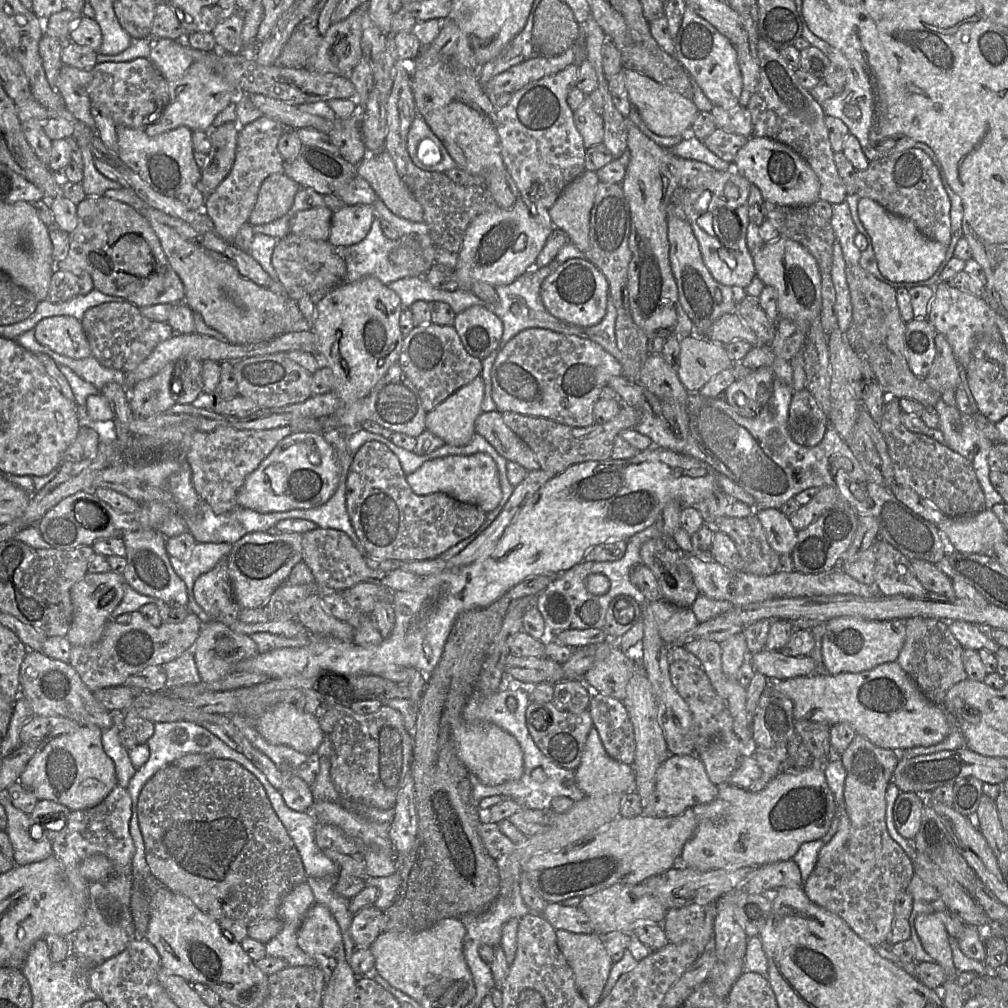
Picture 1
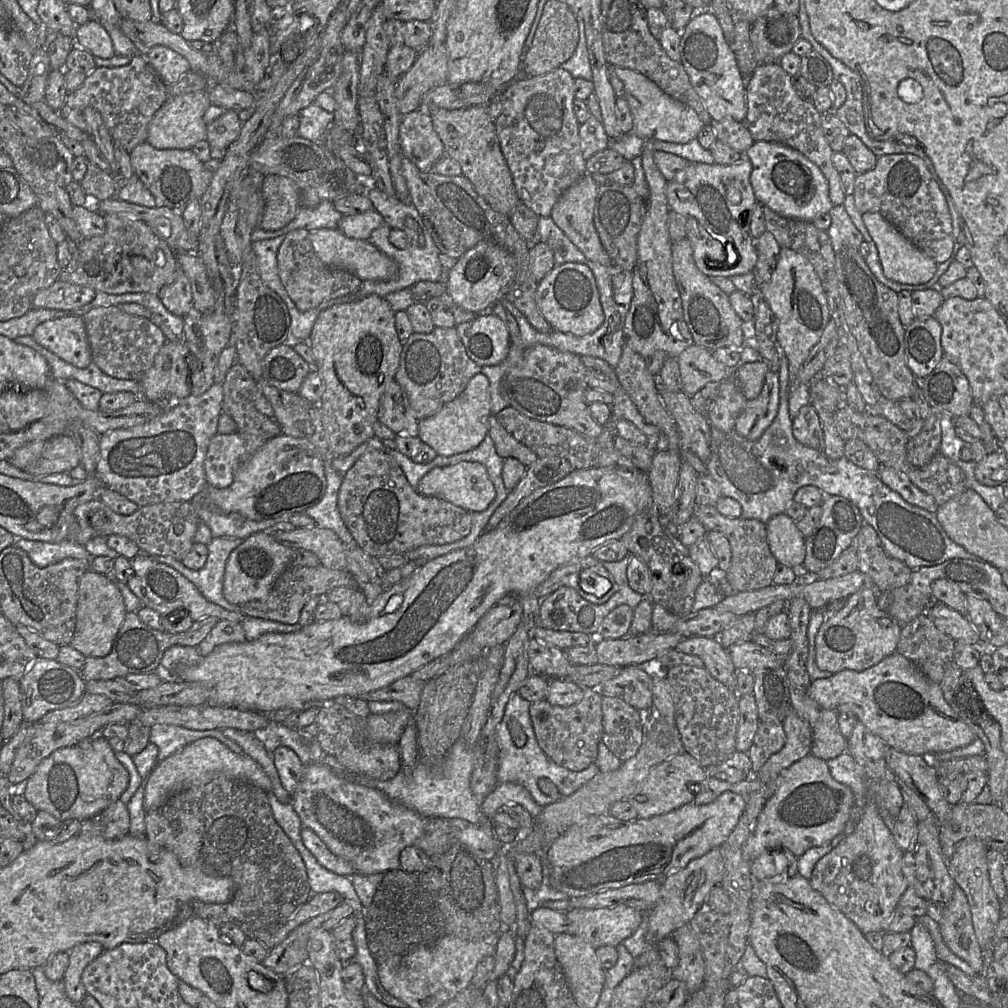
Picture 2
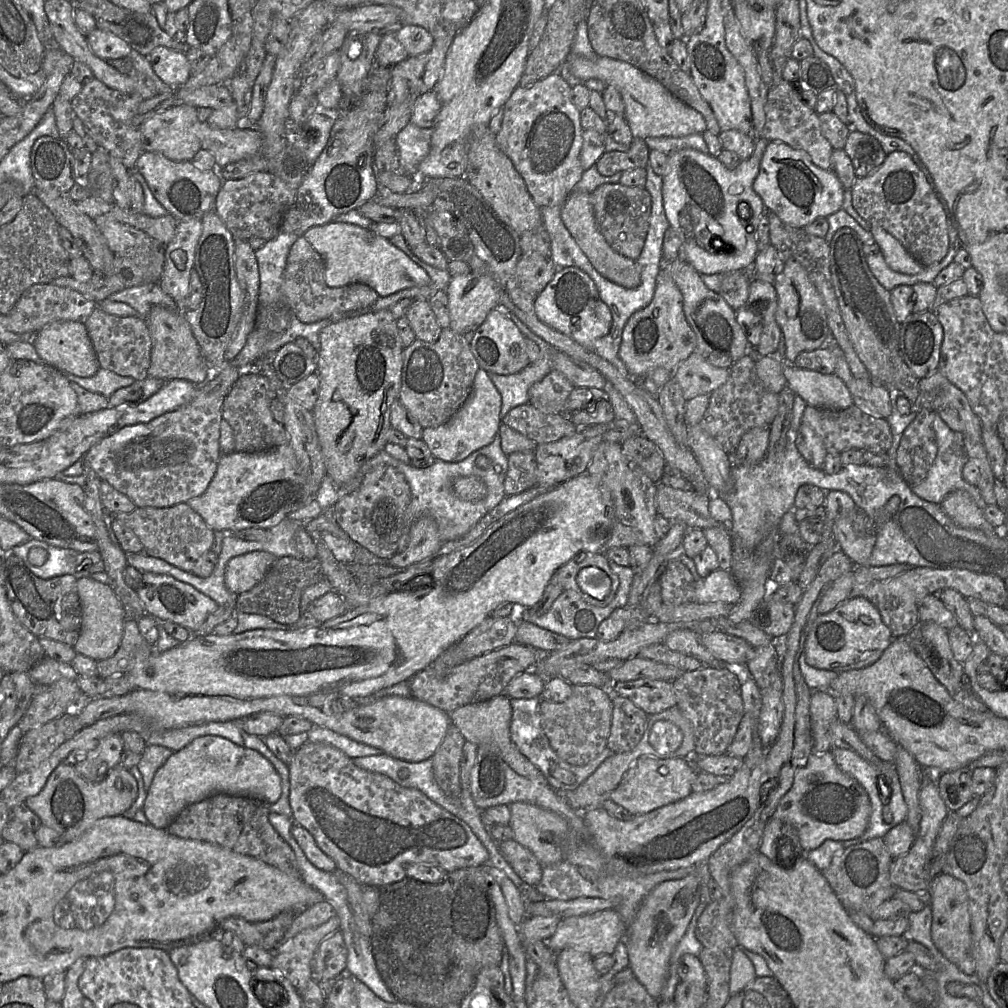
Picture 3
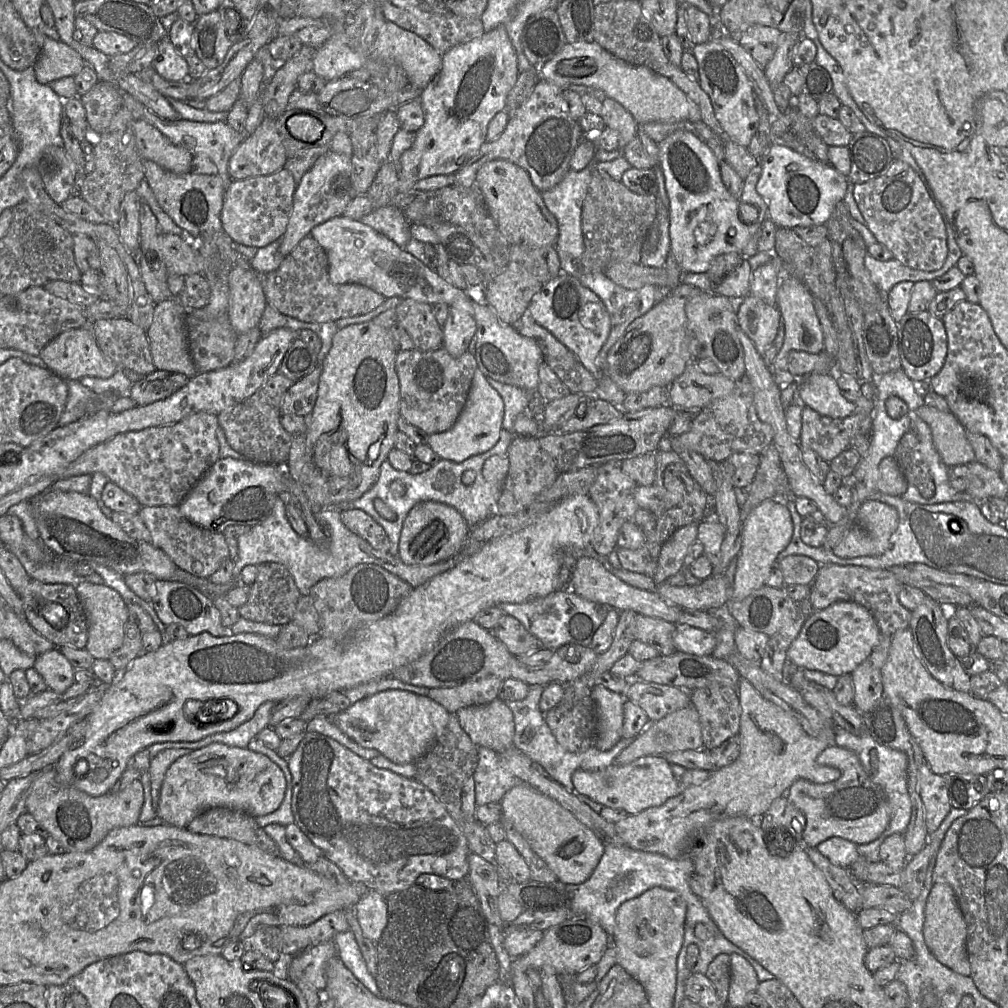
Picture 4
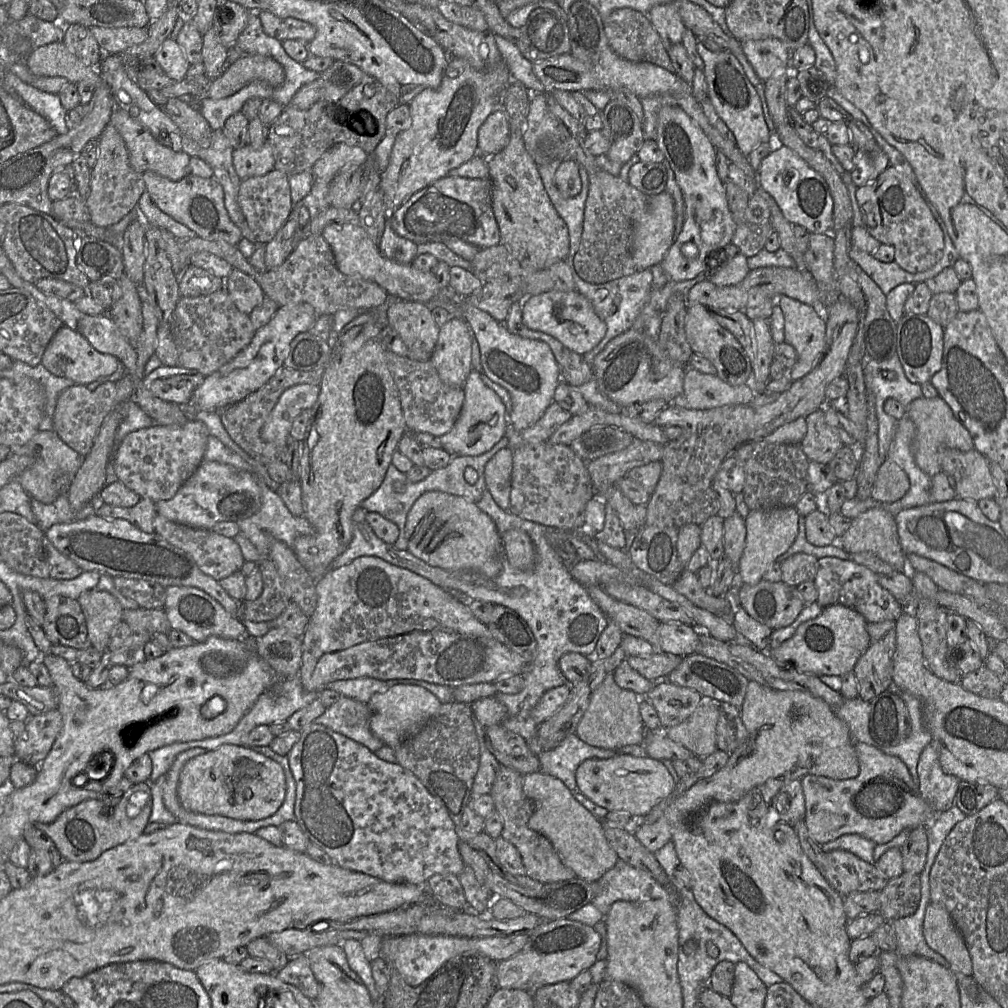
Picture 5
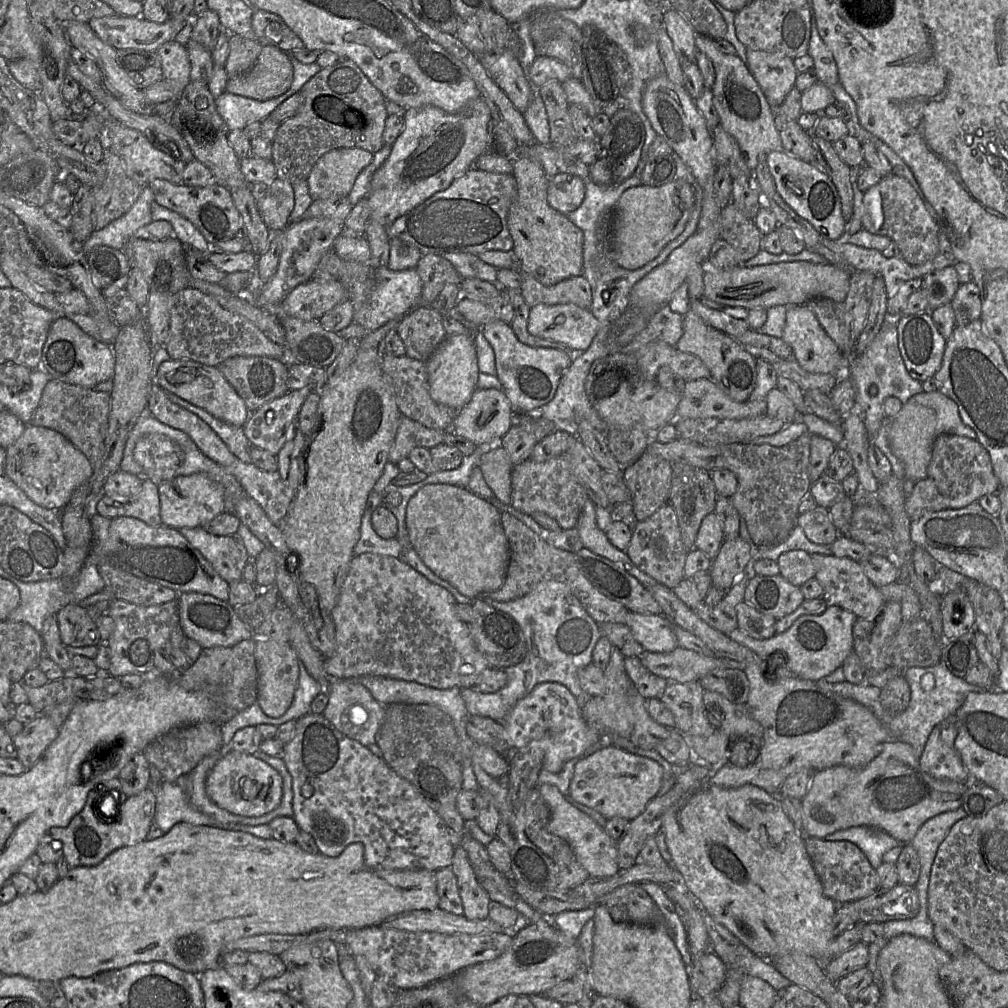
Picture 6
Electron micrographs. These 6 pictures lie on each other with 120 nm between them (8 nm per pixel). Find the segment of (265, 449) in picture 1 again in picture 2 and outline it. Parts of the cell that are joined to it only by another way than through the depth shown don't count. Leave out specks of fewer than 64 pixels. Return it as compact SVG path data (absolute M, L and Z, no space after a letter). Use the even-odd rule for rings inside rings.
M240 432L214 435L204 460L207 487L230 486L237 470L268 440Z

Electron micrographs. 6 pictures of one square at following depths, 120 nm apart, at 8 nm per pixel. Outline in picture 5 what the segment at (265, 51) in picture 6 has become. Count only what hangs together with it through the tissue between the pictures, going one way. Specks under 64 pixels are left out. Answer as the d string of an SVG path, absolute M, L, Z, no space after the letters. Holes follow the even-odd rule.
M243 55L229 65L219 78L211 81L206 97L215 100L230 97L253 81L277 87L284 83L285 72L282 65L271 57Z

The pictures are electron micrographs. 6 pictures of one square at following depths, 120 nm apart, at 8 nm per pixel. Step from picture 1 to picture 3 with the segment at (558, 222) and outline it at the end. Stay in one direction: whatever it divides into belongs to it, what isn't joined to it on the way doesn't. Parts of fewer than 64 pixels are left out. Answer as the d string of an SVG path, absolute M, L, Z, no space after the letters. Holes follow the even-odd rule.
M572 191L561 205L561 219L577 245L602 276L624 288L636 288L640 285L640 265L636 260L629 259L615 252L600 233L595 221L590 193Z

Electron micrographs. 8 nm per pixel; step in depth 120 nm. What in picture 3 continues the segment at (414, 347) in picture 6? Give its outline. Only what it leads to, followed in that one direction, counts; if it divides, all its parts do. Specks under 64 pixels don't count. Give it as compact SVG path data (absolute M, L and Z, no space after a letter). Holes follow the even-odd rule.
M428 300L413 301L405 317L416 339L428 343L438 340L442 328L438 325Z

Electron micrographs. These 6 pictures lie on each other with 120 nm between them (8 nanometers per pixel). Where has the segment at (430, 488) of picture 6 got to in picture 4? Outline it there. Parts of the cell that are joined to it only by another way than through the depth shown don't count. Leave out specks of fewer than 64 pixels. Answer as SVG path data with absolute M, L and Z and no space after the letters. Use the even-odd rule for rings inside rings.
M435 501L419 502L410 510L403 523L398 557L403 563L416 566L448 560L463 549L471 529L455 508Z

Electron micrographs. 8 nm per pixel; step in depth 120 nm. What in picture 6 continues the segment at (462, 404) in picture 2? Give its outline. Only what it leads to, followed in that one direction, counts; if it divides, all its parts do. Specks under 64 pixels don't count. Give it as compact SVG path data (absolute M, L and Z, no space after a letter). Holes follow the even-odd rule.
M476 388L448 431L479 446L501 439L512 424L513 412L504 390Z

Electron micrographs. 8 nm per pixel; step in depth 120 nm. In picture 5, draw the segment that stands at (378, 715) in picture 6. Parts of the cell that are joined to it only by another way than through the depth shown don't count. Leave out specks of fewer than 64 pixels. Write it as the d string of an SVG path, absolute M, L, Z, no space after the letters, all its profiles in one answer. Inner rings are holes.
M340 696L337 702L313 722L362 744L372 753L384 744L370 730L367 703L345 696Z

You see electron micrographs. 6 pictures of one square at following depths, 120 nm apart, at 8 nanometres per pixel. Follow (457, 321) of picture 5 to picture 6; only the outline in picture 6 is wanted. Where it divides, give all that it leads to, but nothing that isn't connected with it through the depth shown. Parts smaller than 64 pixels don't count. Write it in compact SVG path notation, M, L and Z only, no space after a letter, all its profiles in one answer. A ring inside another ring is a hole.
M471 335L446 336L426 362L431 398L442 405L459 411L471 399L478 382L478 363L474 337Z

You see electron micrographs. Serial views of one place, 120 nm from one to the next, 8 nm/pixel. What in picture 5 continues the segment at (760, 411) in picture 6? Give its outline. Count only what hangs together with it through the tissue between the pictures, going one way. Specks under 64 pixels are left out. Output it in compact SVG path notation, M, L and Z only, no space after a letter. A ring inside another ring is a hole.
M691 366L684 375L683 390L672 403L685 409L706 410L744 404L755 395L747 384L732 386L717 375L701 373Z

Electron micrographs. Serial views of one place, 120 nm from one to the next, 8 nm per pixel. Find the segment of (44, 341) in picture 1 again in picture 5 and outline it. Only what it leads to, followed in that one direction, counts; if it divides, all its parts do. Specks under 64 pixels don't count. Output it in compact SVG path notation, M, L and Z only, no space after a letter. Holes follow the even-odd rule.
M63 325L45 348L41 364L56 376L70 379L77 385L87 385L113 374L119 368L120 361L113 355L97 351L84 336Z

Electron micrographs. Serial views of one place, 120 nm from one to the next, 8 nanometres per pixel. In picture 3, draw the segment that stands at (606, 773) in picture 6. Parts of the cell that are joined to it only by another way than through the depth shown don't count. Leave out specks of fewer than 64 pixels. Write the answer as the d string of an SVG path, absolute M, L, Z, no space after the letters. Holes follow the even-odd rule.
M640 756L632 763L608 798L624 807L632 816L646 814L689 796L698 771L690 758Z

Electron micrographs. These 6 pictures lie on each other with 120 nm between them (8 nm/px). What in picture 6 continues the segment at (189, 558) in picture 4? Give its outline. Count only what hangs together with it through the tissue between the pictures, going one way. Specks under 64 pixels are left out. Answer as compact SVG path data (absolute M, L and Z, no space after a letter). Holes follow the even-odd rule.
M201 527L179 531L224 580L231 583L243 579L244 567L251 559L236 535L216 536Z

